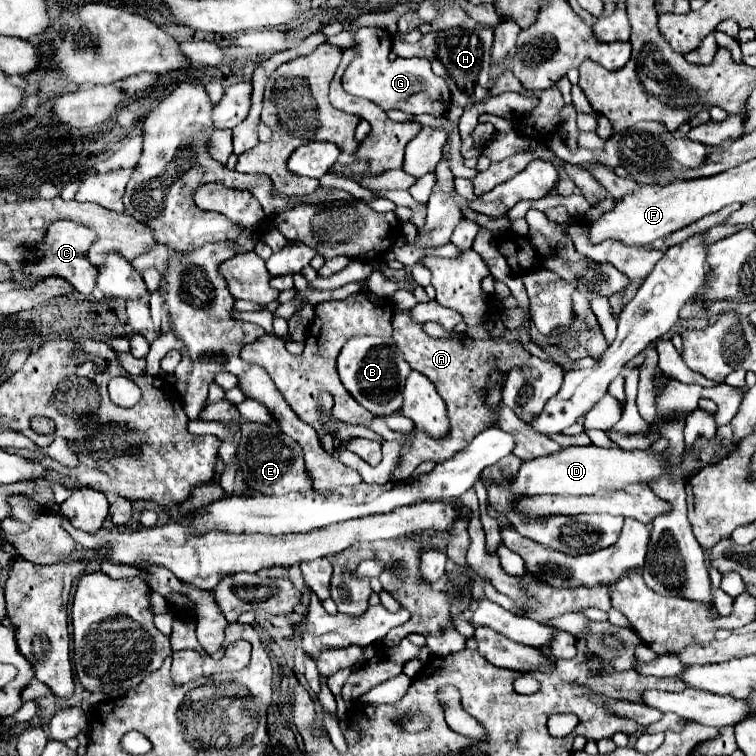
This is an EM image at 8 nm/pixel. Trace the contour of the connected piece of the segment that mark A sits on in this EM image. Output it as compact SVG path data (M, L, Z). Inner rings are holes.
M395 312L395 316L393 316L395 346L401 350L405 362L413 370L419 370L437 386L439 396L447 404L447 418L449 418L451 428L443 438L431 438L423 432L413 432L409 446L403 450L399 462L393 470L391 482L409 478L413 474L413 470L425 460L441 462L445 458L451 458L453 454L463 450L463 446L467 446L467 442L471 442L471 438L475 438L475 434L479 434L479 430L489 428L497 422L497 412L487 410L483 404L483 390L487 386L487 376L495 368L499 368L501 372L507 374L511 370L511 366L523 364L529 358L529 354L521 348L519 342L507 342L503 338L503 334L507 330L503 326L503 322L493 318L493 320L487 320L485 328L489 332L487 340L431 338L429 334L423 332L421 324L413 324L409 320L407 312Z

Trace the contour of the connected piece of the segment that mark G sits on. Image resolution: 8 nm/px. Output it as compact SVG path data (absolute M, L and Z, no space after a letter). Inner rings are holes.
M359 28L355 34L355 58L343 74L343 88L347 94L367 98L383 110L399 108L413 116L433 114L443 116L449 108L451 94L447 82L433 74L431 62L427 58L397 58L389 60L391 34L383 28Z

